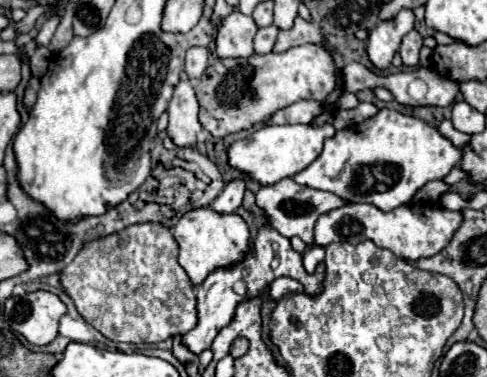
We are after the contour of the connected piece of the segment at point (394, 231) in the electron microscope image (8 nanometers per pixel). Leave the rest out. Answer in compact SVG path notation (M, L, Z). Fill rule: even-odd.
M346 204L336 210L330 210L322 214L316 220L314 226L314 242L318 246L328 246L332 242L350 242L350 244L360 244L364 240L376 242L380 248L388 248L400 258L428 258L438 254L452 238L452 234L458 230L462 224L462 214L460 212L450 212L442 206L432 206L432 204L406 204L398 206L392 212L382 212L376 210L376 206L368 204Z

